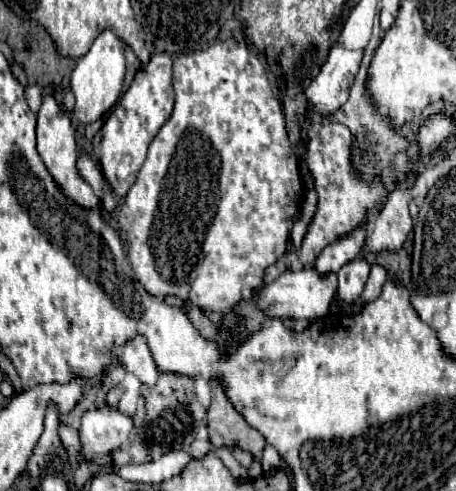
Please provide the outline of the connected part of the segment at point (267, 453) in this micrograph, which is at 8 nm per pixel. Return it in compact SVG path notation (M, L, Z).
M266 446L264 452L262 452L262 468L264 468L264 474L272 474L280 468L280 454L276 452L274 446Z

